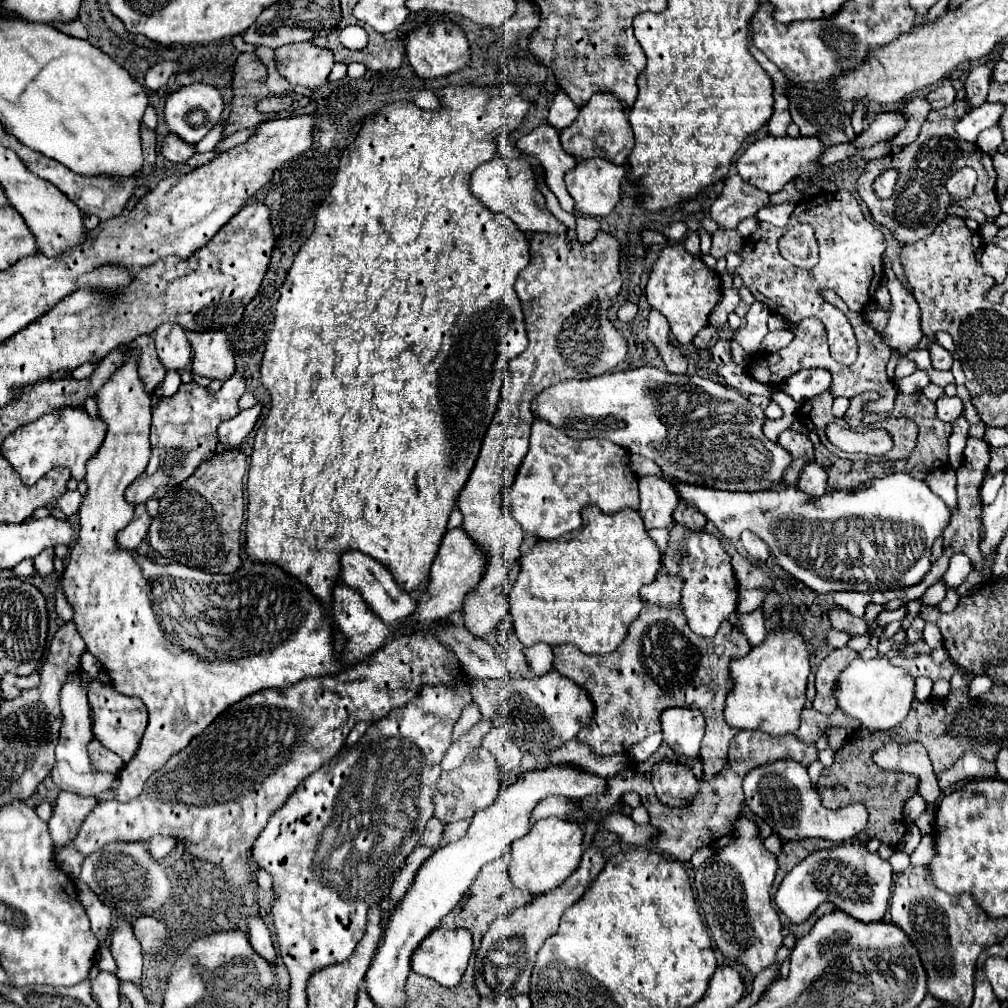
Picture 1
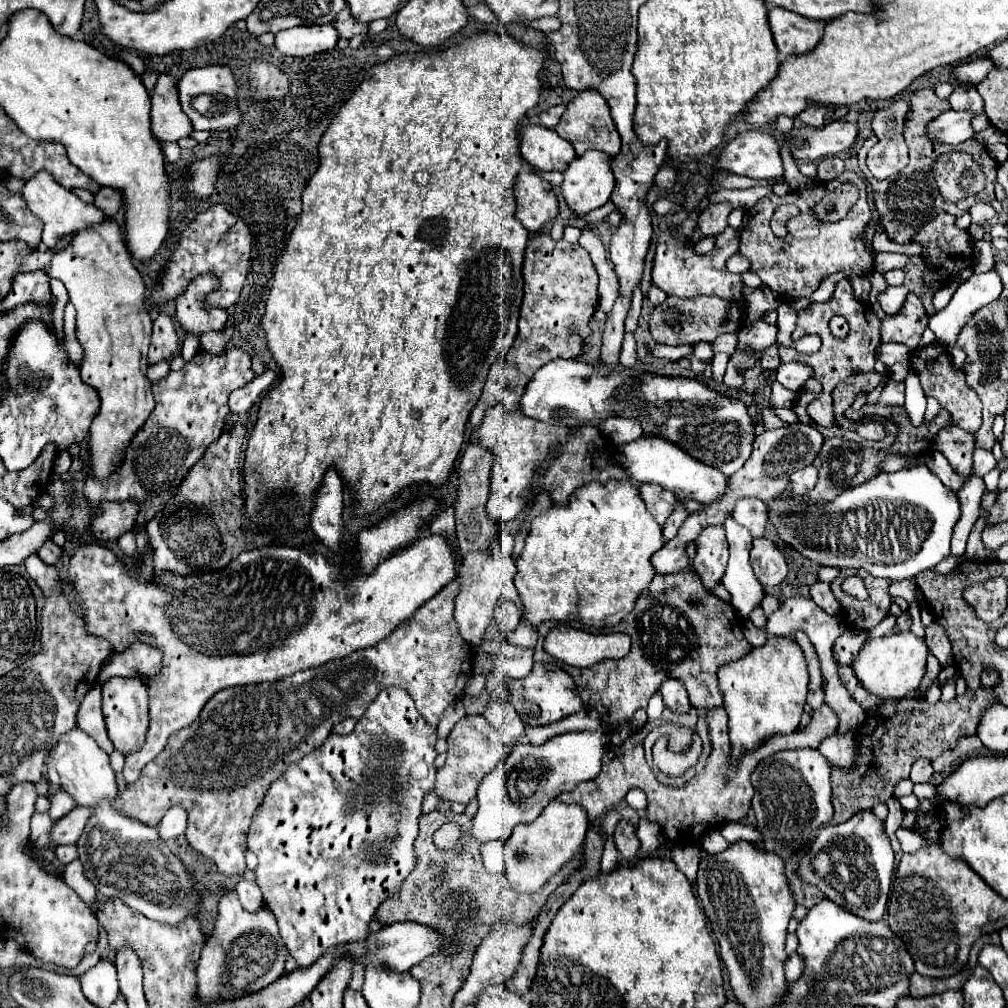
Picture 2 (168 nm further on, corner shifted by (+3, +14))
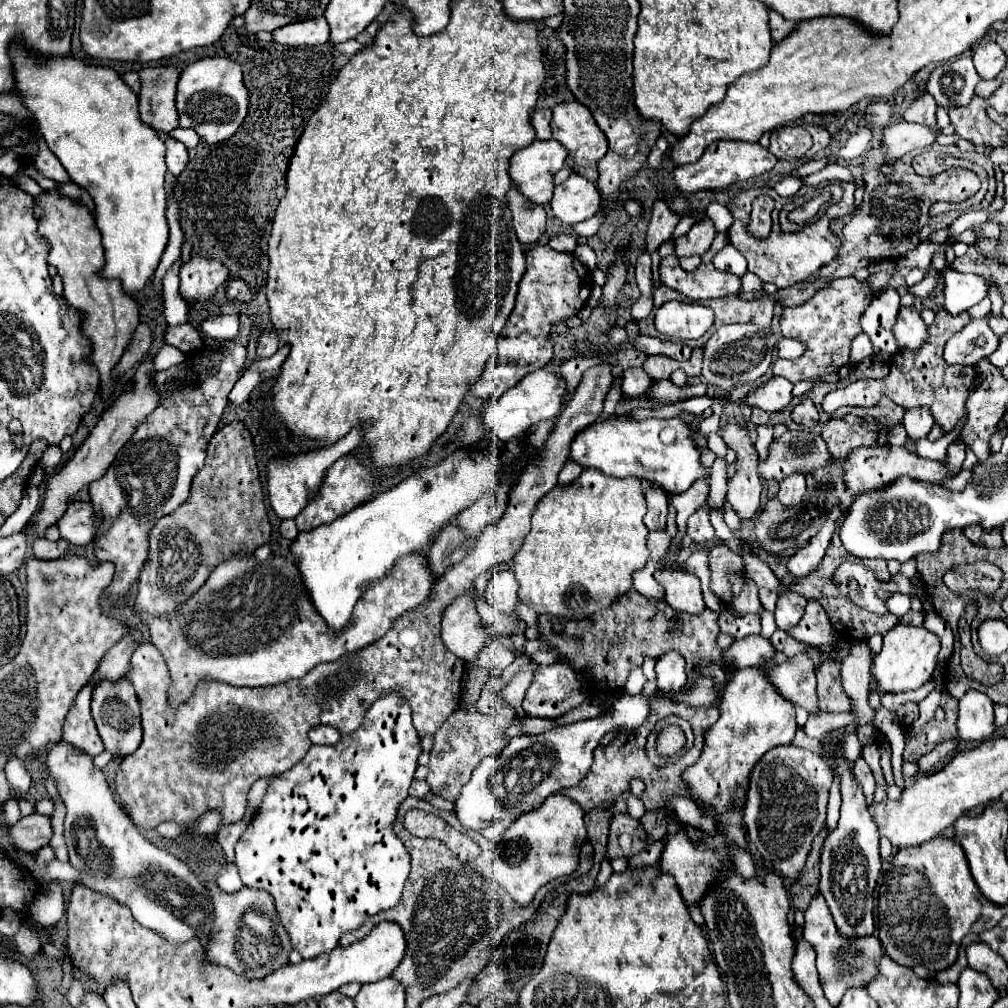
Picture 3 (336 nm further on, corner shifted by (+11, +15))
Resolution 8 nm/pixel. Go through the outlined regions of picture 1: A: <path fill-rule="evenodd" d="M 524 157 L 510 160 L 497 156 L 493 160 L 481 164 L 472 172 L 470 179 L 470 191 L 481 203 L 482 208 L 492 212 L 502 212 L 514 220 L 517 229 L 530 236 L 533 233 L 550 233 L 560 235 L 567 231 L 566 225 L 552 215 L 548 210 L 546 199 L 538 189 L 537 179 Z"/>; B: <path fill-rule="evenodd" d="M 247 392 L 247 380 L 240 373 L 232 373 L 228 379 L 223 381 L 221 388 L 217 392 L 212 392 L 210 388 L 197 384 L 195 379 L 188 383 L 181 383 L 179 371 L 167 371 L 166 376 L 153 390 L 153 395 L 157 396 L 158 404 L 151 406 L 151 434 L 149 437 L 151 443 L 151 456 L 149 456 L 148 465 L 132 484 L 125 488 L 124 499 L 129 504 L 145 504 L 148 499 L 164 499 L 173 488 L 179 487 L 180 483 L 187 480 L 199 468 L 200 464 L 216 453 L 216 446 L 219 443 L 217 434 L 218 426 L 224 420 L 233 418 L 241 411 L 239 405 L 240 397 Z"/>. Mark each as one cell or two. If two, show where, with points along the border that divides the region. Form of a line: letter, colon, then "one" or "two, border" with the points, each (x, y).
A: one
B: two, border (181, 383), (172, 395), (159, 398)

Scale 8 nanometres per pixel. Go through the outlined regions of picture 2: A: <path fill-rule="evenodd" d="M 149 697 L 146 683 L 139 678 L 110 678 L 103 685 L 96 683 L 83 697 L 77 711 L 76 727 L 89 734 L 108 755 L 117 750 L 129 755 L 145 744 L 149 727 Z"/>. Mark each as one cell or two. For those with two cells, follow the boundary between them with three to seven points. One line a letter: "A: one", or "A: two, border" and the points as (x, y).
A: two, border (102, 685), (101, 713), (108, 739), (115, 749)

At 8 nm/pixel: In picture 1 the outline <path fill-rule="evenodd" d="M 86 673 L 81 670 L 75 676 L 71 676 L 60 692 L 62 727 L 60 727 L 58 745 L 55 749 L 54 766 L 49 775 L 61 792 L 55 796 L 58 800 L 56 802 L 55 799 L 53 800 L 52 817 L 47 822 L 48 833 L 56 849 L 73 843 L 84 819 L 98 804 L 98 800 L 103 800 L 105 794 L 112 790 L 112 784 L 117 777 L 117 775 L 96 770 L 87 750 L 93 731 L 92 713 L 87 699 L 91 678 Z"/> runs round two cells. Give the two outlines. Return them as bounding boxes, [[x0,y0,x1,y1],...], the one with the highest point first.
[[49,670,117,800],[47,791,98,849]]

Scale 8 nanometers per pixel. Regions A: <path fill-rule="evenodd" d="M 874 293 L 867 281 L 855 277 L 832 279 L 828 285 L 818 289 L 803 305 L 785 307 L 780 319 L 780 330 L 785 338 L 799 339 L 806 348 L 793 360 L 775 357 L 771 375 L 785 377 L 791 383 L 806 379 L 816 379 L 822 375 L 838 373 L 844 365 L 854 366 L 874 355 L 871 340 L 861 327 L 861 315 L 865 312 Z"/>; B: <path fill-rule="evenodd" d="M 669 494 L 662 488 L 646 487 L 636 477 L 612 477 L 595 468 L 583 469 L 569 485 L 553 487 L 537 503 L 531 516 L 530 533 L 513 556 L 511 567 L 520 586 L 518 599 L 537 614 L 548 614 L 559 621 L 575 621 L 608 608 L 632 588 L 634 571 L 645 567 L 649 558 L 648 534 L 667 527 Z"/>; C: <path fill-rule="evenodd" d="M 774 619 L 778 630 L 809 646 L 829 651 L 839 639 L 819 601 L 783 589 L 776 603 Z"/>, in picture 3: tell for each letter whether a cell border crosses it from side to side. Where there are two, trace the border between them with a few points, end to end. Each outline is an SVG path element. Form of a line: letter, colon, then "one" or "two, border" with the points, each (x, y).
A: two, border (862, 332), (851, 342), (848, 364)
B: two, border (645, 486), (643, 491), (647, 510), (643, 515), (643, 521), (649, 531)
C: two, border (808, 600), (804, 607), (803, 615), (786, 631)

